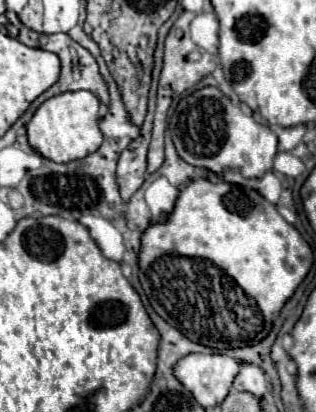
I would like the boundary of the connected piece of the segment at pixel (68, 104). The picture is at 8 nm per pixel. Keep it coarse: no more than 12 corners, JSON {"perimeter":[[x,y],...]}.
{"perimeter":[[67,91],[27,123],[29,145],[55,163],[97,151],[99,99]]}

